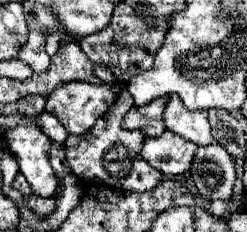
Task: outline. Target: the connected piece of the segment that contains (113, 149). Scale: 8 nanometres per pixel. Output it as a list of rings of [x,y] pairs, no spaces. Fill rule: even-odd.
[[[122,89],[118,99],[112,103],[112,107],[108,111],[108,117],[100,117],[96,121],[96,125],[84,135],[78,135],[78,137],[68,135],[68,139],[64,143],[64,151],[68,155],[72,173],[78,179],[100,181],[110,189],[124,189],[124,191],[134,191],[134,193],[150,191],[162,181],[162,173],[158,173],[158,169],[150,167],[140,155],[142,143],[144,143],[142,133],[122,129],[122,119],[130,111],[132,105],[134,105],[132,95],[128,93],[128,89]]]

